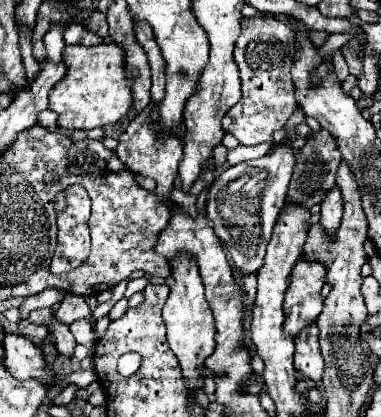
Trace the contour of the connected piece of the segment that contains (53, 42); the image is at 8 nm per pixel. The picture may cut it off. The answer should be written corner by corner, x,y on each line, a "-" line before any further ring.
53,24
53,28
45,34
45,40
43,40
43,42
45,42
45,46
47,46
49,60
53,60
53,62
61,62
61,60
63,60
63,48
65,48
63,32
65,32
65,26

